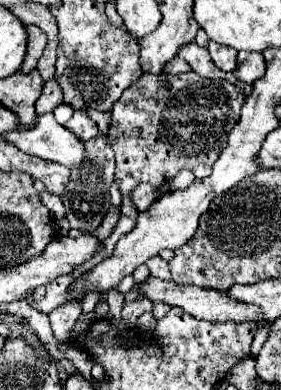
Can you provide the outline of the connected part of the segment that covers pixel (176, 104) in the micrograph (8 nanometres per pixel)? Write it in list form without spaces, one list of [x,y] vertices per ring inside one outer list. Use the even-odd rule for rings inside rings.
[[[193,71],[183,75],[169,75],[163,81],[157,75],[143,73],[113,105],[111,111],[111,127],[109,127],[109,145],[115,151],[117,171],[115,181],[119,183],[119,191],[123,195],[121,217],[113,229],[113,233],[103,241],[101,253],[95,253],[77,273],[57,277],[47,285],[47,293],[43,299],[33,301],[33,307],[41,313],[51,313],[55,307],[73,299],[73,283],[89,273],[97,263],[105,261],[109,253],[113,253],[119,237],[133,229],[137,211],[131,203],[131,191],[139,183],[151,183],[155,187],[163,185],[167,179],[173,179],[181,169],[193,171],[197,179],[203,179],[211,173],[213,163],[217,161],[221,149],[227,145],[229,131],[239,121],[241,105],[245,103],[245,95],[239,87],[227,81],[213,81],[201,77]]]

